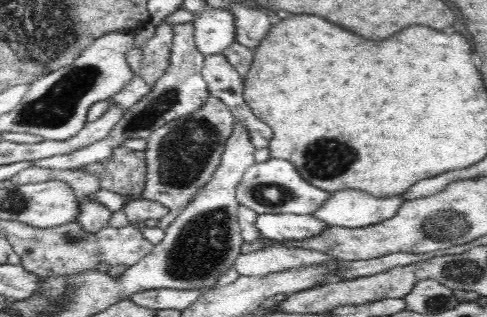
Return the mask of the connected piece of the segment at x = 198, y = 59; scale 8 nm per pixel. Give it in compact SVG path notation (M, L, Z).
M185 23L175 26L171 53L169 55L168 68L151 85L150 92L134 106L123 112L122 118L118 120L116 126L112 128L104 139L94 141L94 144L70 152L70 154L59 154L56 157L36 161L35 167L54 169L58 173L78 172L78 169L81 167L108 161L113 156L112 152L116 148L122 147L124 140L140 138L143 135L148 136L156 128L164 126L164 123L189 115L196 109L199 109L208 98L209 92L207 82L201 73L205 56L197 49L194 42L194 24Z

